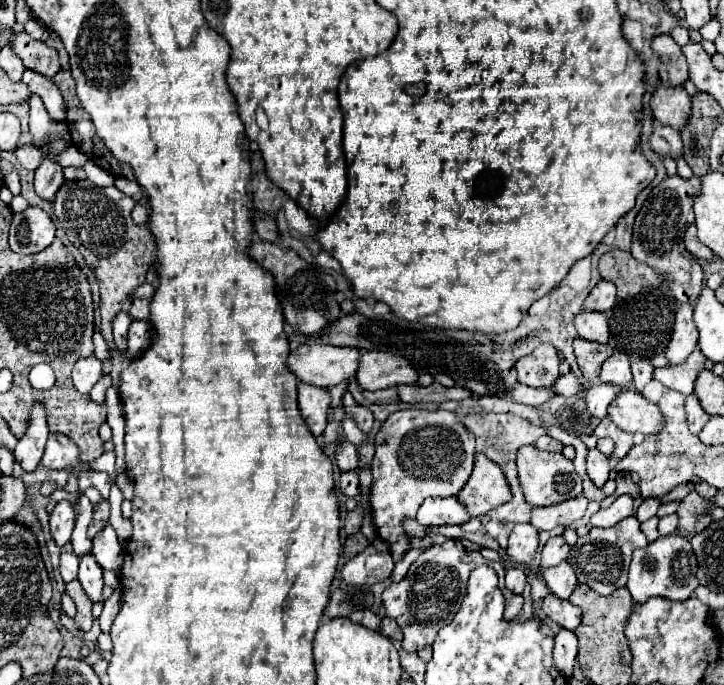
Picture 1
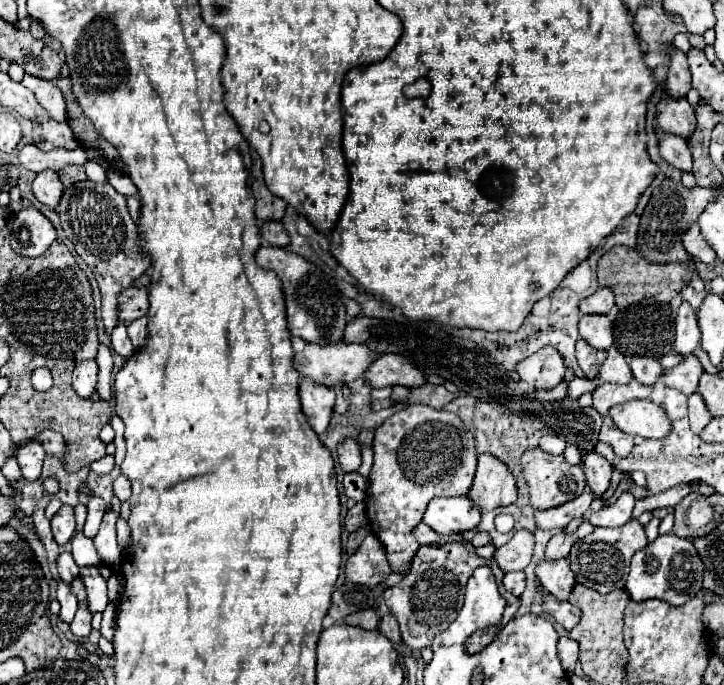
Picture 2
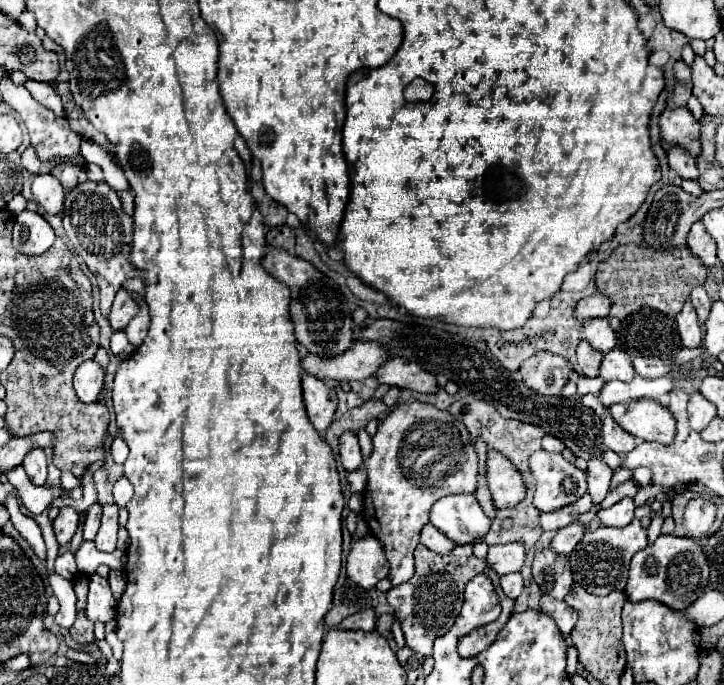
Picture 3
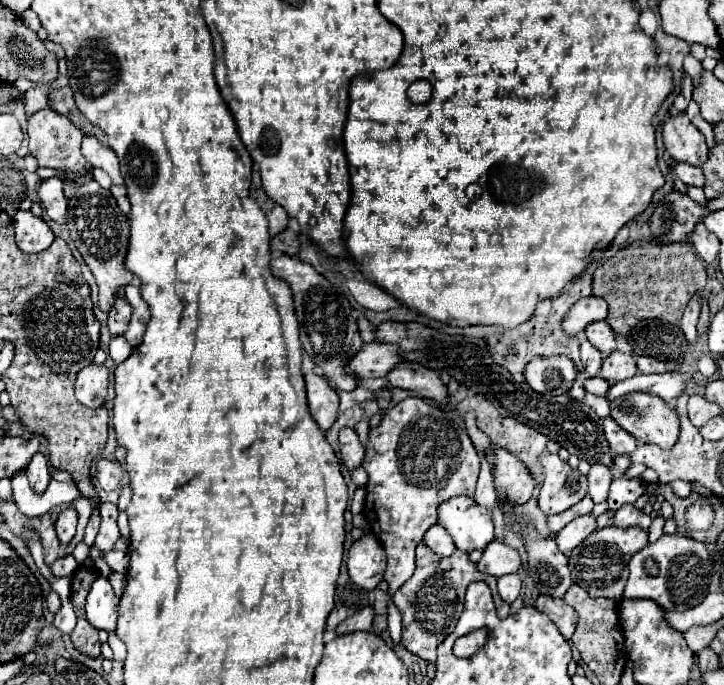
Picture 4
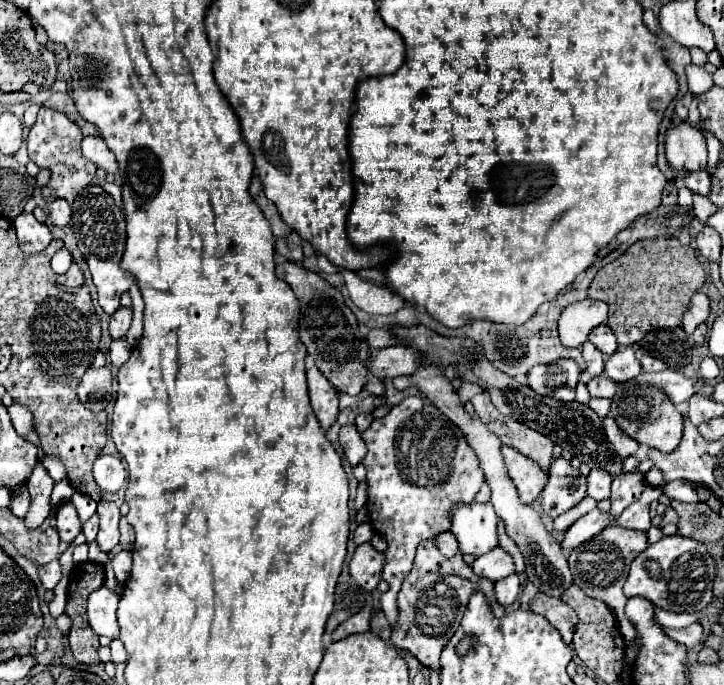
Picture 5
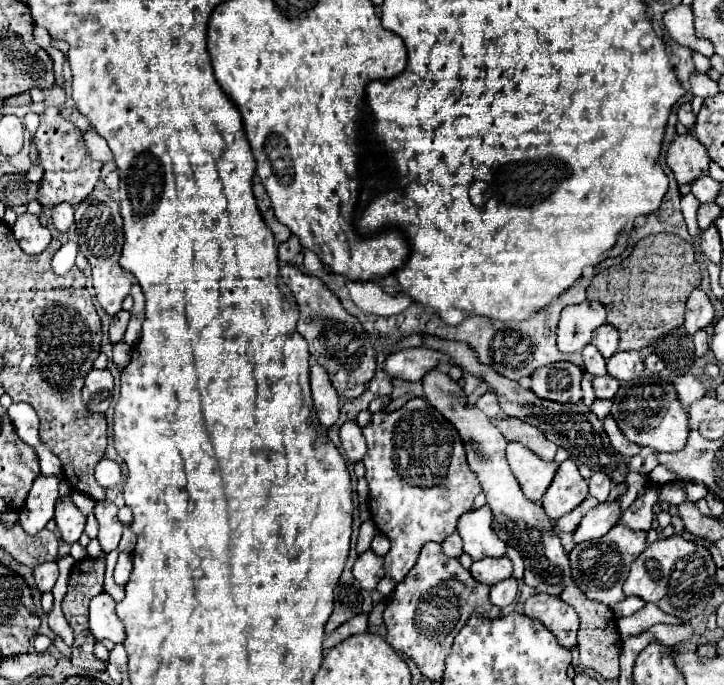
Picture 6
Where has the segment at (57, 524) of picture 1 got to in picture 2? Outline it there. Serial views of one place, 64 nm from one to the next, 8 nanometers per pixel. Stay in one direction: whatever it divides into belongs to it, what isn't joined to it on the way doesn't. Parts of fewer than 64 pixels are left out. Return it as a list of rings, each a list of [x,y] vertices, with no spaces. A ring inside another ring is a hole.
[[[62,506],[58,510],[58,514],[52,518],[52,534],[54,540],[62,546],[66,542],[70,542],[70,538],[74,536],[74,508],[72,506]]]

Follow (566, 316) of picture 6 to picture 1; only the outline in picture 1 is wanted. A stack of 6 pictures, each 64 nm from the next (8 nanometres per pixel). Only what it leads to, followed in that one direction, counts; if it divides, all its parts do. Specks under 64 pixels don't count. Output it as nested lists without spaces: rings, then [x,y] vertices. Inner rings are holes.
[[[600,280],[594,290],[584,300],[584,310],[590,312],[608,312],[616,304],[616,286],[612,282]]]

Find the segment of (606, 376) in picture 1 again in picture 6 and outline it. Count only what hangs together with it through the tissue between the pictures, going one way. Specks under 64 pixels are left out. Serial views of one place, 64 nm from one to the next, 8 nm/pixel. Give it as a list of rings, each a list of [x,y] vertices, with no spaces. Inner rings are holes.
[[[616,352],[610,360],[608,360],[608,374],[614,376],[616,380],[634,380],[640,376],[640,372],[644,370],[644,362],[642,356],[638,352]]]

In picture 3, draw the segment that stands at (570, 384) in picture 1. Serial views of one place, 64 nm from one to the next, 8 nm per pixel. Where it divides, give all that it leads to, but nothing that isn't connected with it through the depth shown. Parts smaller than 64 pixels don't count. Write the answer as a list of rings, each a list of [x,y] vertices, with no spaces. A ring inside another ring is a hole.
[[[596,376],[596,378],[580,378],[578,380],[578,394],[598,394],[600,392],[600,388],[604,386],[604,380],[600,380],[600,376]]]

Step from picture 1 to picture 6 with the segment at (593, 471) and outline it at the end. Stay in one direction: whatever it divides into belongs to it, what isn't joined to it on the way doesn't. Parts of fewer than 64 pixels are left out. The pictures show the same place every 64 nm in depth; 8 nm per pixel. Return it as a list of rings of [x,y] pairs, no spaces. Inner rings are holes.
[[[594,472],[590,478],[590,496],[594,496],[598,502],[606,502],[606,498],[610,496],[610,488],[612,488],[612,480],[608,480],[608,476]]]

